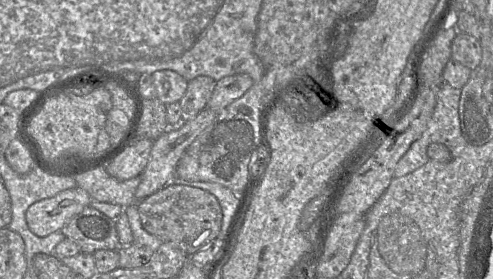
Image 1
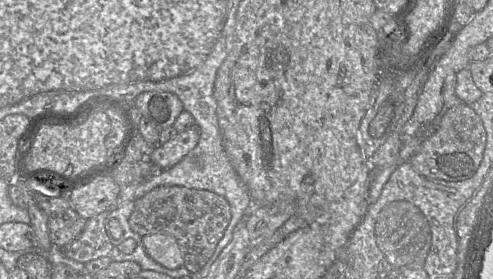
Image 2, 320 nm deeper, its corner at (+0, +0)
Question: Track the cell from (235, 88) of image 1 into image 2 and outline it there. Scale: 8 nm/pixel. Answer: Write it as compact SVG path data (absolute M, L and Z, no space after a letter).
M197 126L191 127L165 143L155 146L152 153L152 161L158 170L166 170L178 164L191 150L193 150L200 139Z

